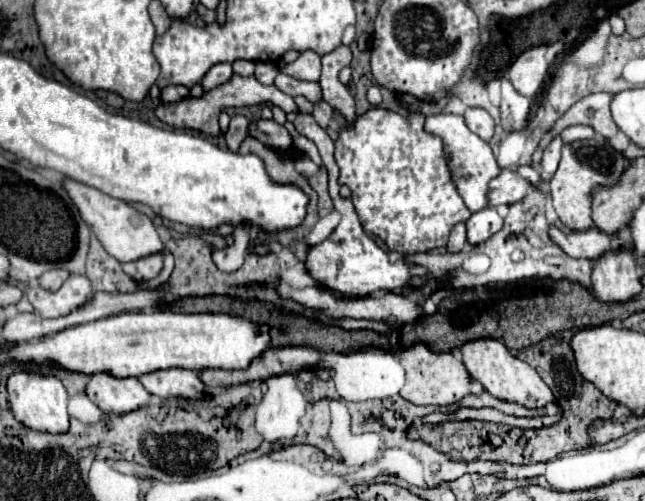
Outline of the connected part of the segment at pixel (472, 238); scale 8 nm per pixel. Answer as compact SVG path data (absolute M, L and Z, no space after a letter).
M486 208L484 212L476 212L466 222L468 228L468 242L470 244L482 244L490 236L494 236L502 228L502 218L494 208Z

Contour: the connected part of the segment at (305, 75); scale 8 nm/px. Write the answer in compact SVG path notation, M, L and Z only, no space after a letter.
M312 50L300 54L294 64L286 64L282 72L298 78L298 80L318 80L320 78L320 56Z

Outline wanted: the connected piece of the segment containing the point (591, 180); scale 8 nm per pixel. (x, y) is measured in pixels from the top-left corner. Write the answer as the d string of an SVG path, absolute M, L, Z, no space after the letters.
M594 136L590 140L578 140L572 144L566 144L562 148L562 160L558 166L558 172L550 180L550 196L552 204L560 216L560 220L576 230L584 232L594 228L592 220L592 190L602 186L610 188L620 182L620 176L626 170L626 160L620 152L616 152L602 136Z

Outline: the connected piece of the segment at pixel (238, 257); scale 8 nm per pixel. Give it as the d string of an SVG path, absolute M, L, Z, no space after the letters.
M238 226L234 230L234 246L228 246L224 250L216 250L212 254L214 264L222 272L234 272L242 266L244 256L248 252L248 242L250 242L250 228L248 226Z

